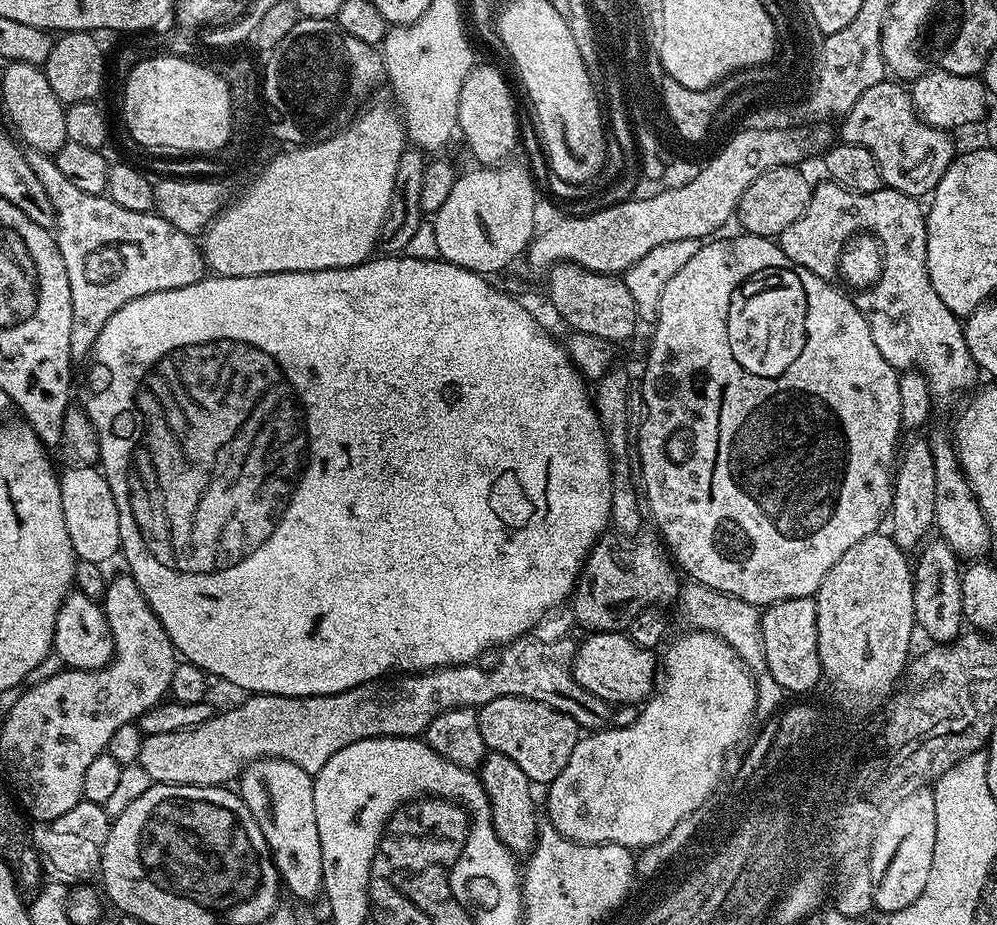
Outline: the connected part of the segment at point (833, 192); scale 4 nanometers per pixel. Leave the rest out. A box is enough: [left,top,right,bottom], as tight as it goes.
[779,178,978,397]

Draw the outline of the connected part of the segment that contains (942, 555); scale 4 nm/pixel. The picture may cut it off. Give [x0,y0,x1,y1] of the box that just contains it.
[912,539,965,644]

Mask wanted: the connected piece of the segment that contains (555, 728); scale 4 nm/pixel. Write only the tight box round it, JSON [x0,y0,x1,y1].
[478,696,582,786]

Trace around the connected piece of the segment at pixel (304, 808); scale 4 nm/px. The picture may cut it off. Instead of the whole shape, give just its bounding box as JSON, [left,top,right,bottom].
[238,756,324,900]

